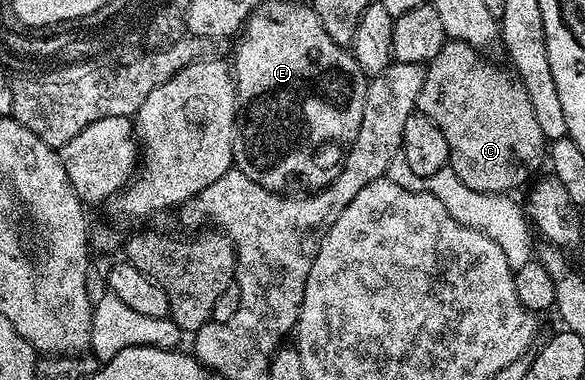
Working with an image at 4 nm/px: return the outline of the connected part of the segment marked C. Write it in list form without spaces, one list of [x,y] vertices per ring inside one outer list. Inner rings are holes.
[[[447,39],[440,54],[426,68],[424,86],[420,86],[418,95],[417,111],[432,118],[432,122],[440,126],[440,134],[448,138],[448,168],[458,177],[463,189],[510,194],[515,191],[516,182],[516,126],[526,124],[526,104],[532,96],[530,92],[526,92],[527,85],[521,79],[515,78],[509,71],[506,73],[504,69],[489,64],[482,56],[485,55],[470,44]]]

